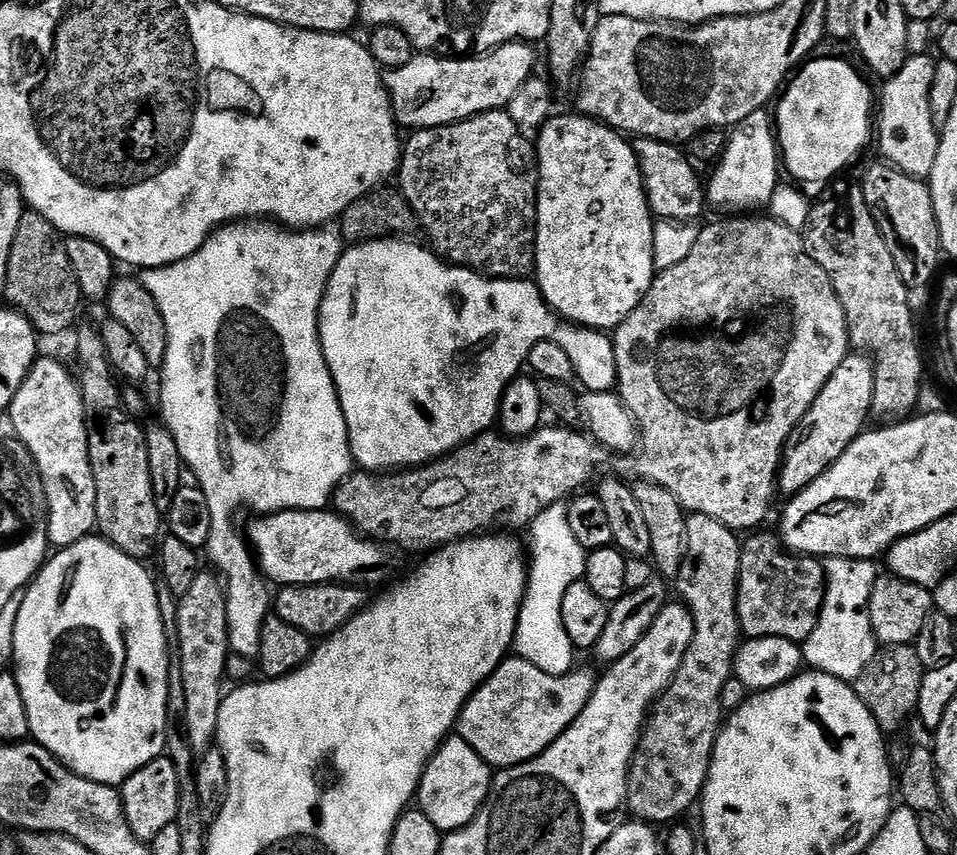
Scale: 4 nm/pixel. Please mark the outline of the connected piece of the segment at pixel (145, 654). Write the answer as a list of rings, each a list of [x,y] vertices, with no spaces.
[[[93,534],[84,540],[74,542],[70,546],[59,549],[36,574],[36,579],[28,585],[23,593],[18,622],[14,626],[14,654],[12,664],[14,675],[18,682],[18,690],[22,690],[22,702],[26,702],[26,714],[30,717],[30,736],[37,744],[55,756],[61,764],[65,764],[71,772],[76,772],[95,784],[123,785],[142,766],[154,762],[165,755],[164,743],[168,733],[168,648],[170,641],[164,634],[164,623],[160,614],[160,603],[156,597],[158,584],[152,581],[152,576],[143,568],[137,557],[126,554],[114,547],[110,541],[99,534]]]

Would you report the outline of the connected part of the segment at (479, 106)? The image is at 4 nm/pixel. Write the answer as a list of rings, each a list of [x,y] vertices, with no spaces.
[[[517,42],[515,44],[503,44],[502,47],[496,48],[492,52],[485,52],[483,54],[473,54],[467,58],[449,58],[439,54],[416,54],[410,62],[406,62],[406,66],[401,68],[391,69],[384,76],[384,88],[388,92],[388,97],[392,103],[392,113],[396,119],[397,125],[401,129],[408,128],[407,130],[419,130],[421,128],[437,128],[438,126],[446,126],[454,122],[462,122],[469,120],[471,116],[477,116],[483,112],[498,112],[507,109],[510,98],[514,98],[514,94],[518,94],[518,90],[522,90],[522,82],[526,82],[537,71],[536,68],[536,52],[531,43]]]

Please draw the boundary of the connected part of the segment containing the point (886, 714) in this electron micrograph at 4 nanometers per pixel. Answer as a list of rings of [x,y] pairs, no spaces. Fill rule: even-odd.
[[[903,644],[893,648],[884,646],[854,681],[858,698],[862,698],[862,702],[870,710],[870,714],[874,714],[885,733],[898,731],[907,722],[908,715],[916,712],[925,671],[922,662],[918,662],[918,654],[913,645]]]

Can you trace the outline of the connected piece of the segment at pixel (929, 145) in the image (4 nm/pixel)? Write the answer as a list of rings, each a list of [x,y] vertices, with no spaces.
[[[931,55],[909,56],[908,61],[898,70],[898,74],[887,77],[883,81],[884,93],[878,96],[878,114],[880,110],[880,152],[887,163],[908,176],[927,178],[934,170],[934,158],[938,158],[940,132],[934,126],[934,118],[930,118],[930,86],[934,82],[936,60]]]

